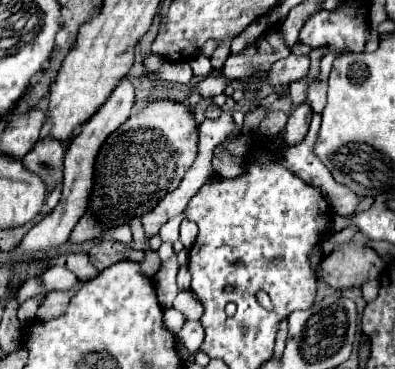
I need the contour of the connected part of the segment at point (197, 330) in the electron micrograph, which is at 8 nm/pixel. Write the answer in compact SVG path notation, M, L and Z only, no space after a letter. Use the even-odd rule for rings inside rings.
M186 321L178 337L190 349L190 353L196 353L204 341L204 327L200 321Z

